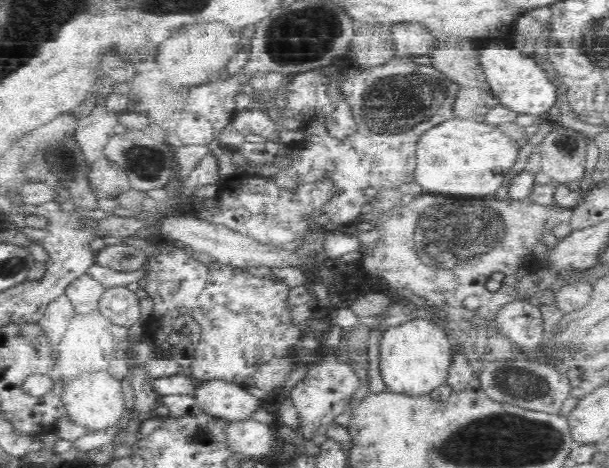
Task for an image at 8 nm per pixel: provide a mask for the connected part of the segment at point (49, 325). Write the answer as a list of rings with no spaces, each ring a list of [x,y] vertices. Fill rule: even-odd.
[[[64,294],[51,301],[44,315],[39,319],[43,331],[46,331],[48,338],[52,340],[54,349],[56,345],[61,344],[62,335],[64,335],[72,316],[76,316],[75,309],[68,296]]]

